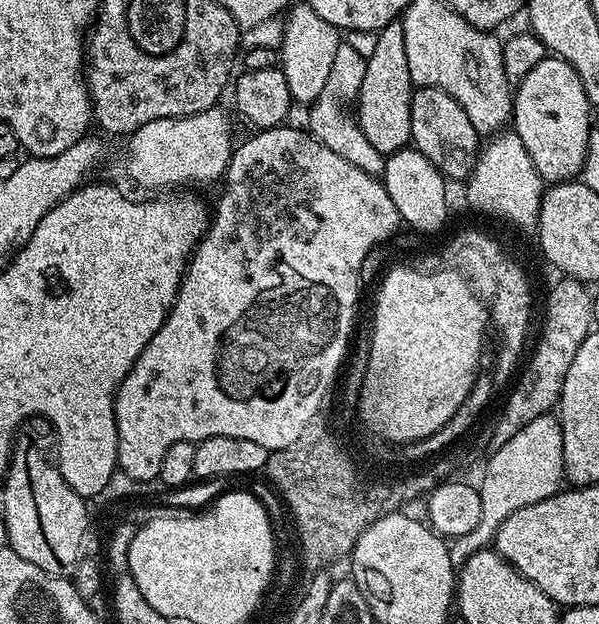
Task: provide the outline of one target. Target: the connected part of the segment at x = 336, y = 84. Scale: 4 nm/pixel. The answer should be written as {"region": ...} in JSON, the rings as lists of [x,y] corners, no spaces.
{"region":[[[341,41],[337,47],[336,56],[333,57],[329,76],[322,85],[322,91],[308,108],[309,115],[305,125],[310,134],[321,141],[327,149],[333,150],[333,153],[337,153],[351,165],[357,165],[363,172],[379,177],[383,174],[386,156],[369,144],[356,118],[352,114],[350,117],[347,111],[347,105],[350,102],[352,104],[359,96],[362,78],[365,77],[366,64],[367,58],[364,52],[361,53],[347,41]]]}

